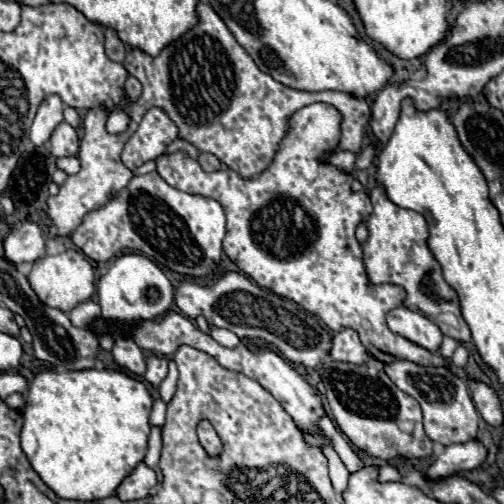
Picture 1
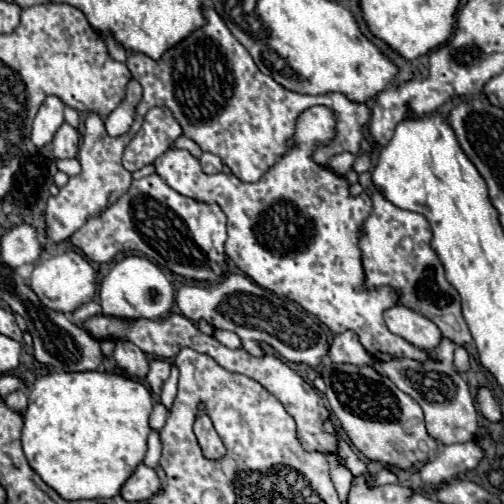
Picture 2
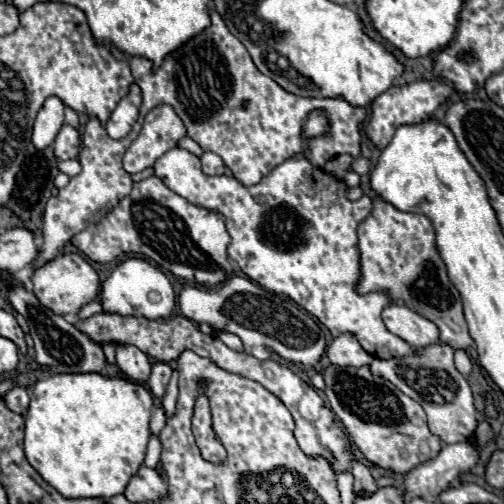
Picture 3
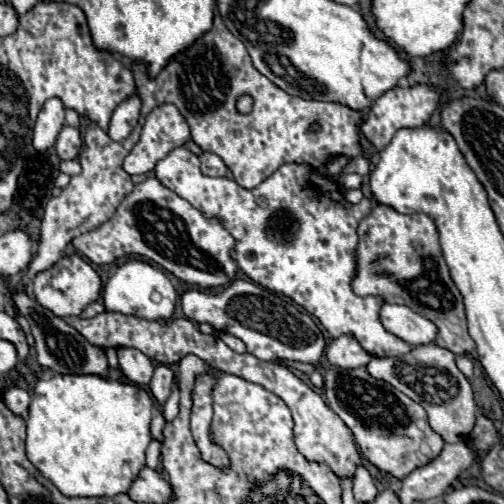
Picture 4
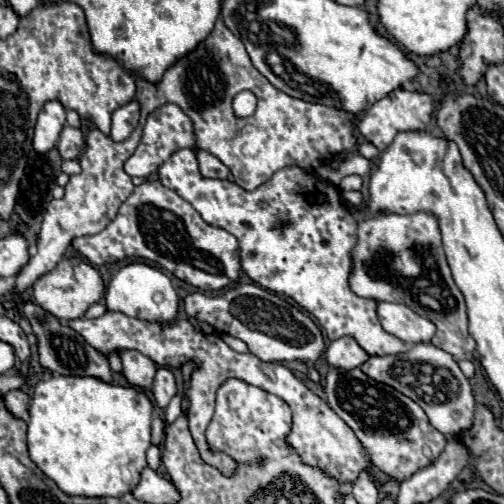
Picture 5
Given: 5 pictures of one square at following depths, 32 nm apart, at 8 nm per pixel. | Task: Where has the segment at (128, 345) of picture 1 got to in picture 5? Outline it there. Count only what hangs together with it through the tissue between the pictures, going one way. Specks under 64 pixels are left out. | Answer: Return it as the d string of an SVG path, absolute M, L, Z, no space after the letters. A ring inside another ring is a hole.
M122 350L120 360L124 368L122 372L128 378L128 382L144 390L150 390L152 376L156 374L156 364L138 350Z

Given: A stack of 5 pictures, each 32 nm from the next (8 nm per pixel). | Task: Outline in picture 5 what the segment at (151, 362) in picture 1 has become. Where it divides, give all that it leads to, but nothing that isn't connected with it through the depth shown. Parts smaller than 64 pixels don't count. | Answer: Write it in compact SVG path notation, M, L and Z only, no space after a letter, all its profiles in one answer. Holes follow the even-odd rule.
M160 366L156 370L156 376L154 376L154 382L152 382L152 396L156 400L156 404L160 408L166 408L170 398L176 394L176 380L174 380L174 374L172 370Z

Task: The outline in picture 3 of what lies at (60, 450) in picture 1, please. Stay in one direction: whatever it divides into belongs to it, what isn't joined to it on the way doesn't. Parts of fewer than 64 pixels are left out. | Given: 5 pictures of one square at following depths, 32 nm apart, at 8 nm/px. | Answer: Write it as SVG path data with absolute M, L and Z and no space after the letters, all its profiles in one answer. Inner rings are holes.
M98 372L54 374L38 380L26 414L26 458L64 498L112 498L122 494L124 484L144 462L152 406L152 394L142 384Z

